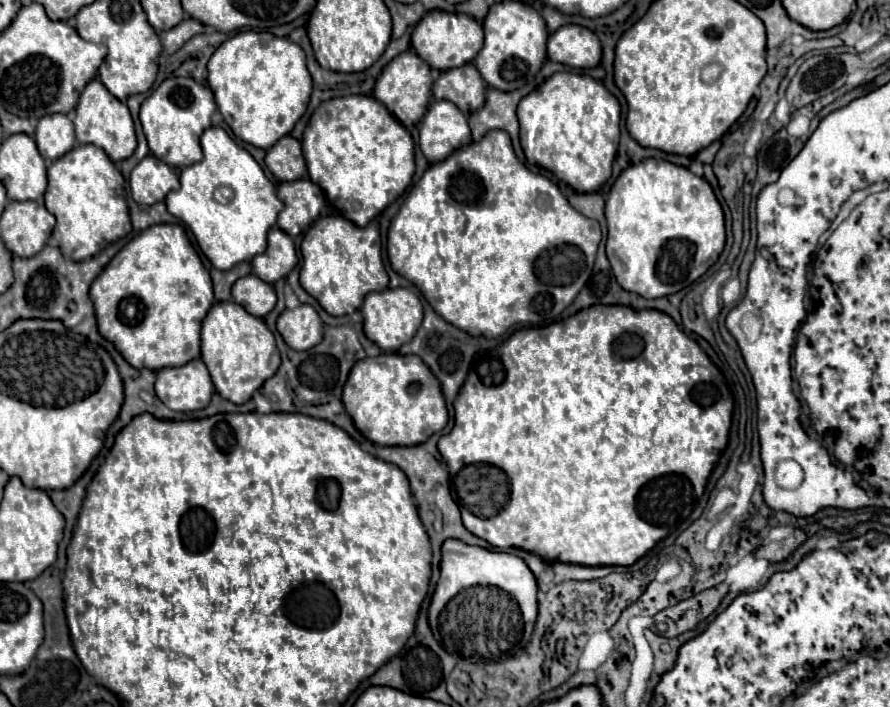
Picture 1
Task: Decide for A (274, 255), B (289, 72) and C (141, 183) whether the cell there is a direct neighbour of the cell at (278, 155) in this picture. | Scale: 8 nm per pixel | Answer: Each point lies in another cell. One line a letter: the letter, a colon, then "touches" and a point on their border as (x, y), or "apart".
A: apart
B: touches (278, 140)
C: apart

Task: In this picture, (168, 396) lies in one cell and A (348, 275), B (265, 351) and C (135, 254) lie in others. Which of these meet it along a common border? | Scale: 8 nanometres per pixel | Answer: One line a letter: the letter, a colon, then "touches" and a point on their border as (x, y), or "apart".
A: apart
B: touches (208, 372)
C: touches (177, 366)

